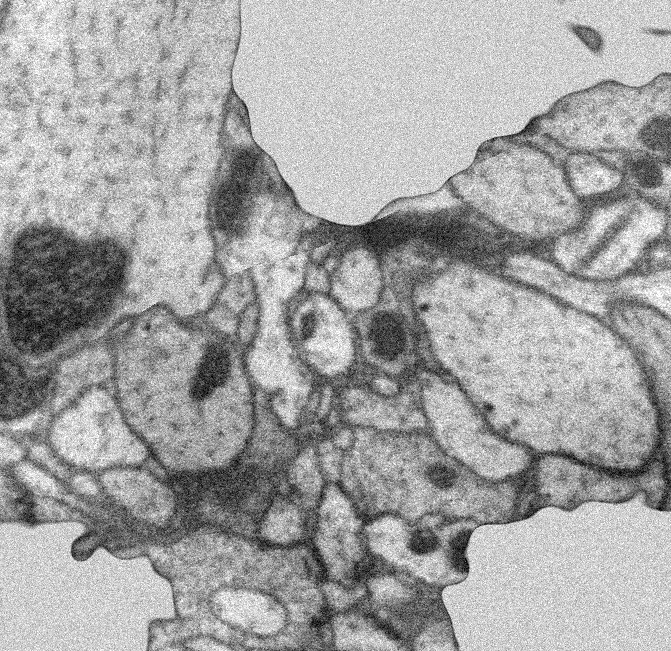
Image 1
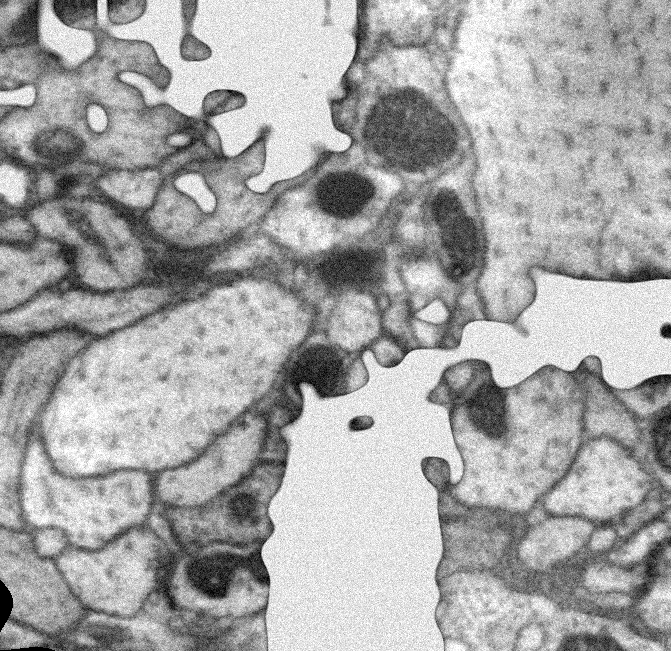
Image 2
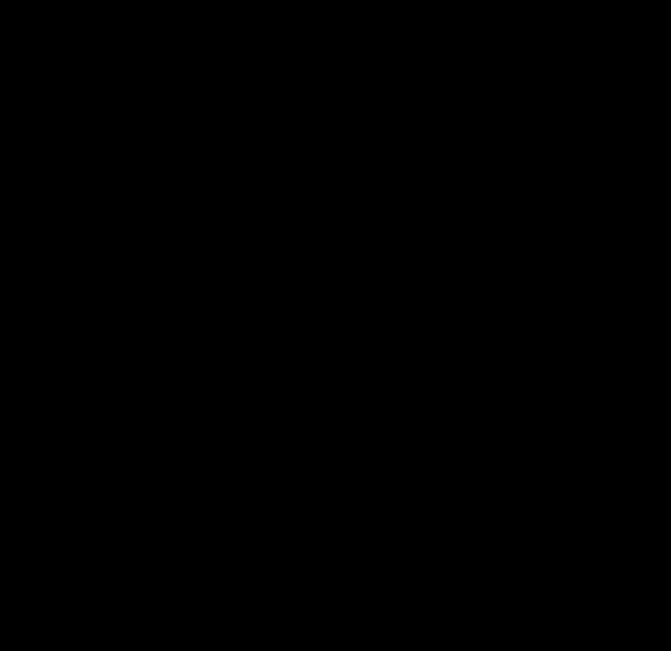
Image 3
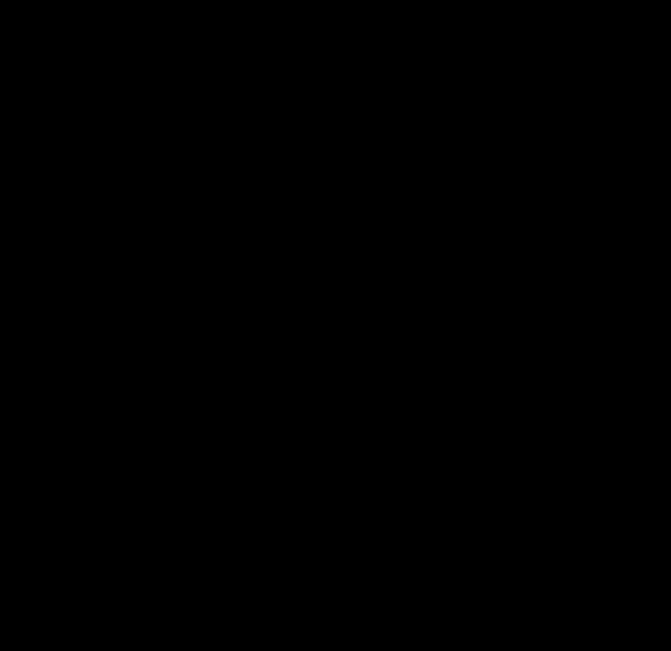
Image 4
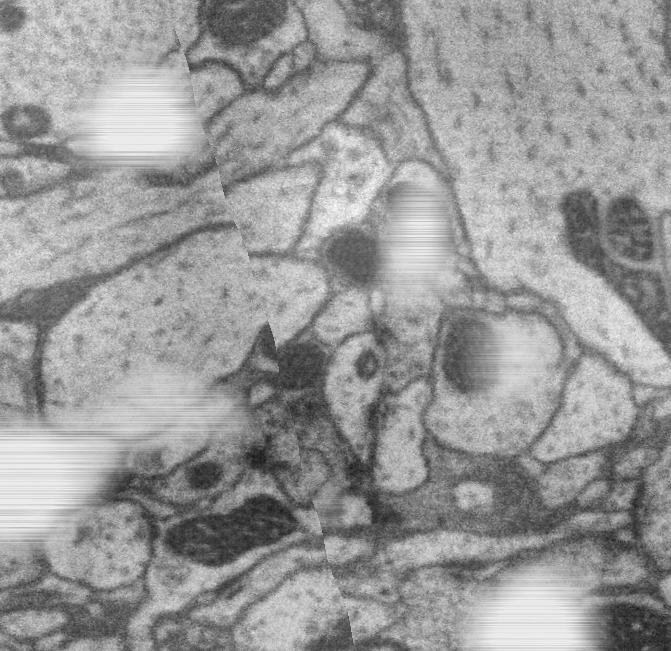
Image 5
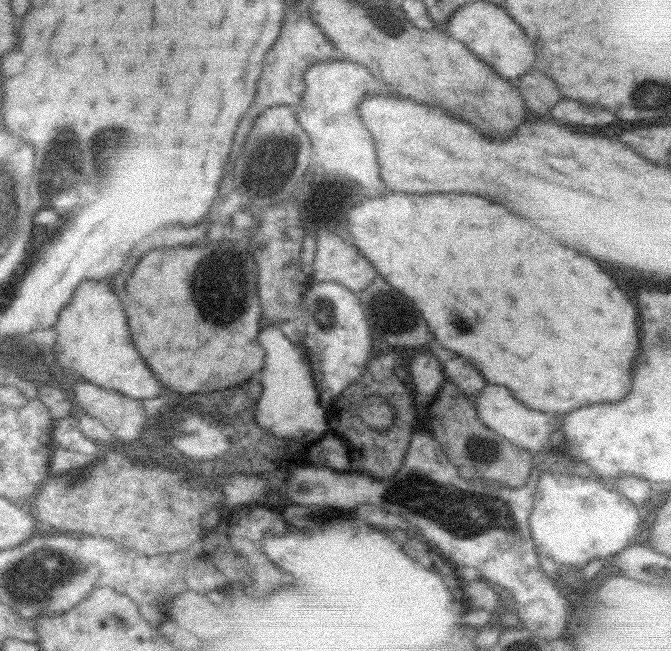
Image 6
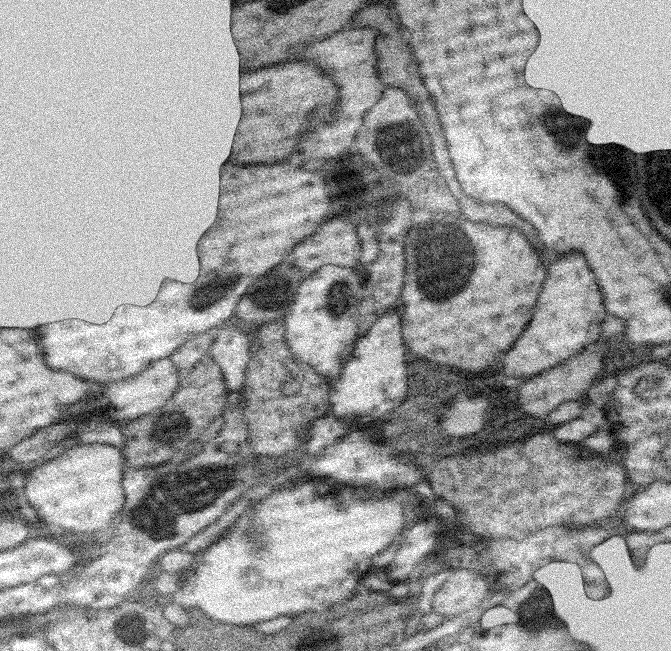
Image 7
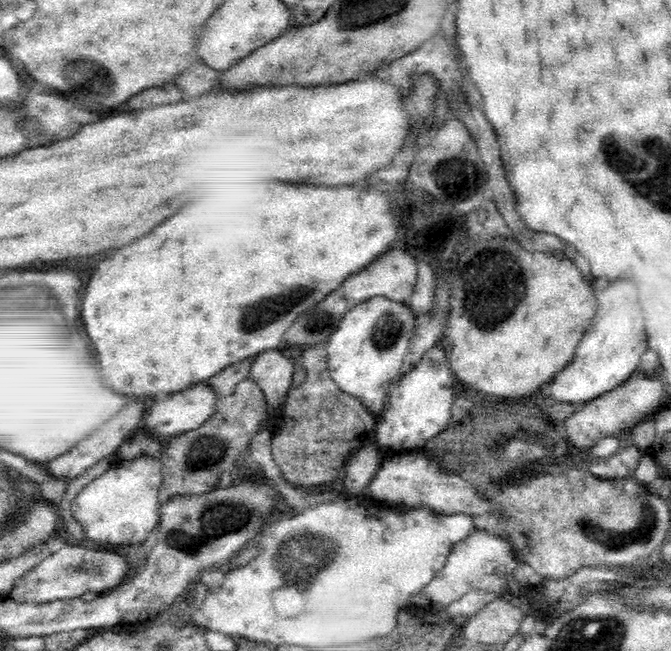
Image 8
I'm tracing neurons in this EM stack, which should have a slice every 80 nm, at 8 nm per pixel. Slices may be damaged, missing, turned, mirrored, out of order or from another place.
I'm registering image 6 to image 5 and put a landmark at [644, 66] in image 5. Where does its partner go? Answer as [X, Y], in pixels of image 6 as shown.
[48, 5]

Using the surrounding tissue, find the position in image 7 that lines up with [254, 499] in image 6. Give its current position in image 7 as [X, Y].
[405, 479]

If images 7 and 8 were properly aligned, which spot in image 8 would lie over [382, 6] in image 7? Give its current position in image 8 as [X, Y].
[442, 36]

